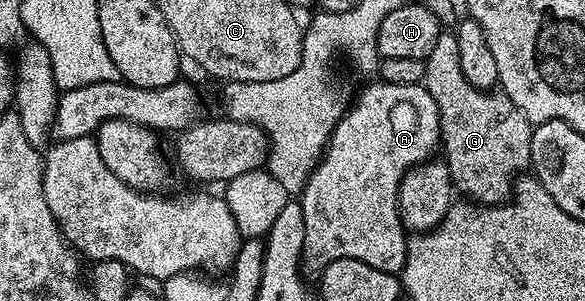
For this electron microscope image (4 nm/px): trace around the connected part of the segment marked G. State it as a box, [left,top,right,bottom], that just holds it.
[422,33,533,205]

